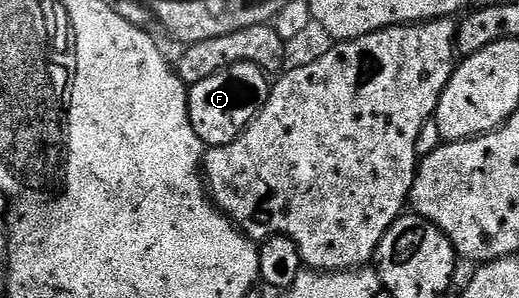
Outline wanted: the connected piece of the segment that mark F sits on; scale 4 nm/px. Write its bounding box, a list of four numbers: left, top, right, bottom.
[188,63,272,147]

